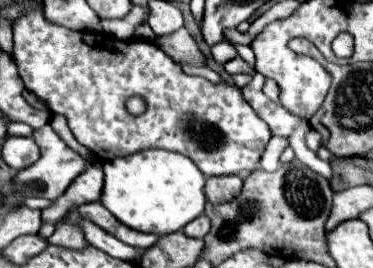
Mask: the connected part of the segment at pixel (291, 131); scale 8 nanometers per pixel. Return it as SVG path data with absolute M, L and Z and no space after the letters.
M254 74L254 78L250 80L250 84L242 90L246 102L254 108L254 112L270 126L274 136L284 136L288 138L292 150L296 152L296 158L306 164L308 168L312 168L314 172L322 174L324 178L332 180L332 168L328 162L320 160L316 152L312 152L306 146L306 132L310 132L310 124L308 120L290 114L288 110L282 108L280 102L270 100L262 88L264 88L264 76L262 74Z

